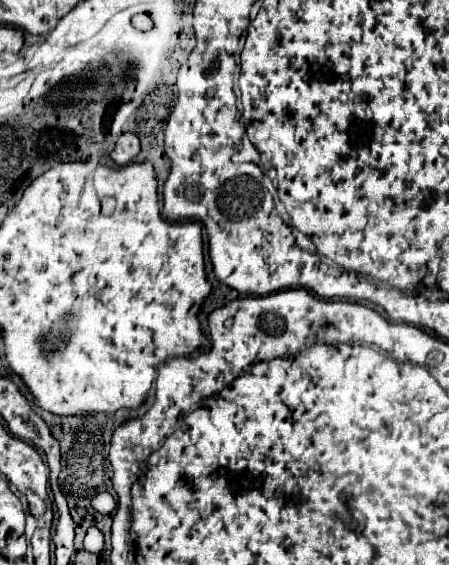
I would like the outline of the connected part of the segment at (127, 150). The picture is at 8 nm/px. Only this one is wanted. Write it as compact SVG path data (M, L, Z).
M126 132L118 138L116 148L112 150L110 158L118 164L118 166L128 166L136 156L140 154L140 142L138 136L132 132Z

